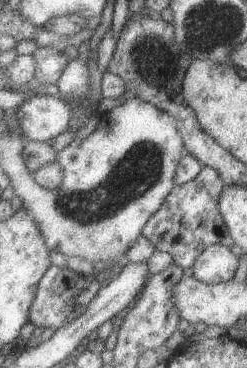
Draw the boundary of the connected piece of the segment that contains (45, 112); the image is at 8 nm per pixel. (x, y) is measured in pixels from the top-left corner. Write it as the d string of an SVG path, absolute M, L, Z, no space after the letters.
M32 95L17 110L21 132L30 141L49 142L64 130L68 130L71 108L64 100L50 95Z

